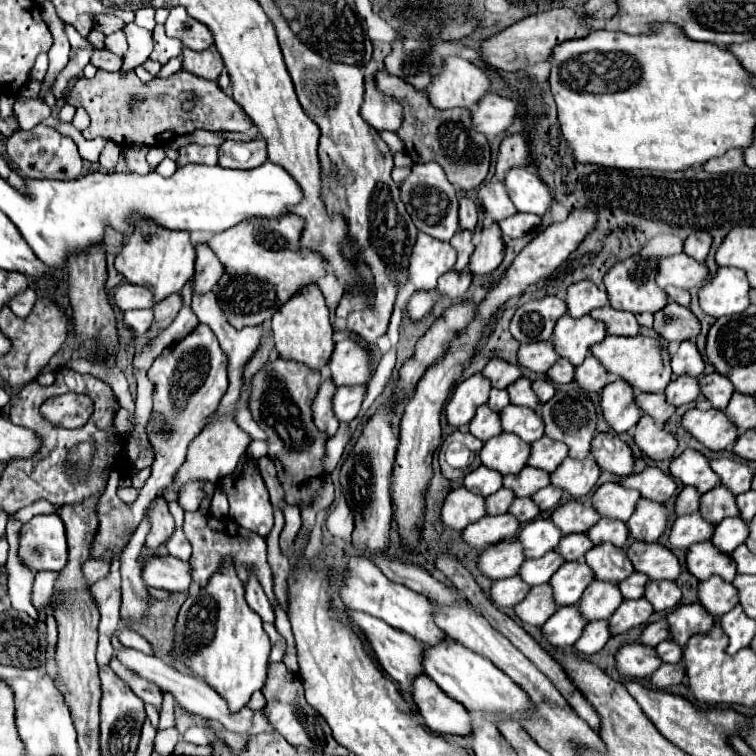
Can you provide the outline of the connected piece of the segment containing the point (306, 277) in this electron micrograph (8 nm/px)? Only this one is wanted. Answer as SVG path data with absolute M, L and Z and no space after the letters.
M287 214L285 218L279 218L279 220L249 218L249 222L241 222L221 234L215 234L209 240L209 246L213 248L213 252L225 264L225 274L215 286L217 300L221 304L221 310L225 310L229 324L233 324L237 330L241 330L243 326L259 326L263 322L269 322L275 310L279 310L301 288L315 284L321 276L325 276L325 258L319 252L313 252L301 246L303 226L305 226L303 218L295 214Z

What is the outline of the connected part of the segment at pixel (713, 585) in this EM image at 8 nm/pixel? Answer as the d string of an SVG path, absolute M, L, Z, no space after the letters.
M717 576L699 582L697 596L699 604L705 606L705 610L715 618L727 614L737 604L737 590L733 590L733 584L721 582Z

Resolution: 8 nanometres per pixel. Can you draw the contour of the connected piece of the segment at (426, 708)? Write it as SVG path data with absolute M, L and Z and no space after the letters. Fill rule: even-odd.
M421 674L413 682L413 698L431 732L457 736L471 734L467 710L457 700L449 698L429 676Z

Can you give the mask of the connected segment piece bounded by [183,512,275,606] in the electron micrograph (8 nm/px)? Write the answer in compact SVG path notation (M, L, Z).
M185 512L185 522L183 522L183 532L189 540L189 544L193 546L193 554L191 554L191 566L193 566L193 580L199 586L205 586L209 582L209 576L213 576L215 570L219 570L221 560L225 556L231 556L235 562L235 568L239 572L241 580L247 580L253 574L257 576L259 584L263 586L265 594L269 596L271 604L275 606L275 594L273 594L273 580L271 580L271 568L267 564L267 544L265 538L257 536L255 532L249 532L241 526L235 526L231 520L215 520L207 514L201 512Z

